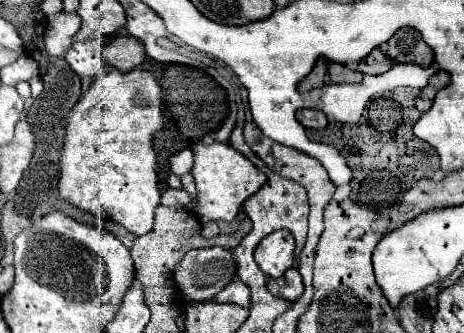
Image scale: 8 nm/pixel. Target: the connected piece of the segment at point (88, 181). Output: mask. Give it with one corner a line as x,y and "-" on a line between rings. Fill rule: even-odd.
111,69
109,73
101,75
91,85
91,89
79,99
77,107
67,117
67,135
65,135
65,145
63,145
63,153
61,153
61,177
59,177
59,193
61,193
61,197
65,201
69,201
71,205
83,209
83,211
91,211
97,217
107,217
107,219
117,221
119,225
123,225
127,231
131,231
135,235
143,235
143,233
151,231
151,227
153,227
153,213
155,213
155,207
159,205
159,197
161,197
159,179
157,179
157,157
155,157
153,141
151,139
153,139
153,133
163,127
163,102
164,99
161,99
161,87
159,87
159,83
155,81
155,77
149,71
133,69
133,71
123,73
119,69

